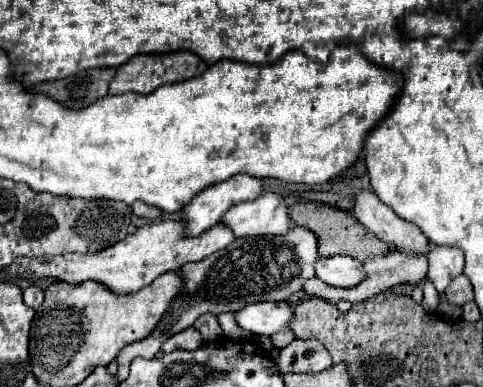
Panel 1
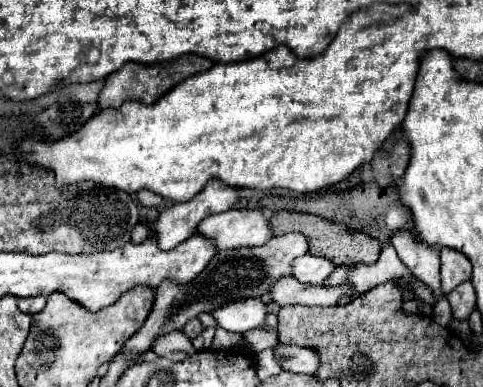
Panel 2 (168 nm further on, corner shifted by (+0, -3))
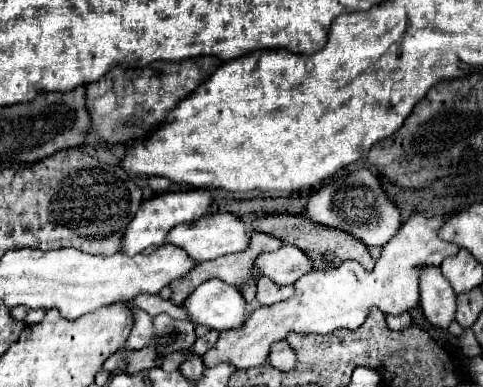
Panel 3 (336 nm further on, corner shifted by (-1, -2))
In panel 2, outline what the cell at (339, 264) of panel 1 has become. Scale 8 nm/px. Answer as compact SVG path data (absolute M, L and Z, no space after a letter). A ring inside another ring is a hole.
M304 254L292 262L292 276L304 284L322 286L328 274L332 274L332 270L334 264L328 258L320 258L312 254Z

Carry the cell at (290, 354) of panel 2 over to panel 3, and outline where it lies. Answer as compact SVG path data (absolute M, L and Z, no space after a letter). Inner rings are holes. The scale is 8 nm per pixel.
M277 341L271 345L269 363L279 371L293 371L295 363L295 351L289 347L287 341Z

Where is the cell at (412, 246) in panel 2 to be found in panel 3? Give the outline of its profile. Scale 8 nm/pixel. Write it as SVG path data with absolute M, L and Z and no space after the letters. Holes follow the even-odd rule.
M423 267L419 275L421 307L425 317L445 329L455 319L455 291L449 281L441 275L439 267Z

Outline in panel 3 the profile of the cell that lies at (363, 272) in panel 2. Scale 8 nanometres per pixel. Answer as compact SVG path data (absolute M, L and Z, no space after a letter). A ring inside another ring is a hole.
M413 215L383 247L373 271L365 271L357 261L345 261L335 269L311 271L303 275L301 279L297 279L295 295L291 299L269 307L257 307L249 313L245 325L239 331L221 333L215 347L211 347L203 355L205 367L213 367L223 361L233 363L237 369L263 365L269 357L271 345L285 339L287 333L295 331L327 335L337 329L357 329L365 321L371 307L379 307L383 313L389 315L409 311L419 303L419 271L425 265L439 265L445 257L459 251L457 245L441 241L437 237L437 229L443 225L445 217L447 215L437 215L427 219L423 215Z

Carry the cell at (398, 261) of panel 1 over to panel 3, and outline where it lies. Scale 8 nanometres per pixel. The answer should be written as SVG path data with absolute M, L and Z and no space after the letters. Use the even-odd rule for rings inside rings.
M261 277L257 281L257 301L261 305L273 305L273 303L285 301L289 297L293 297L293 285L279 287L277 283L273 283L271 279L265 279L265 277Z

